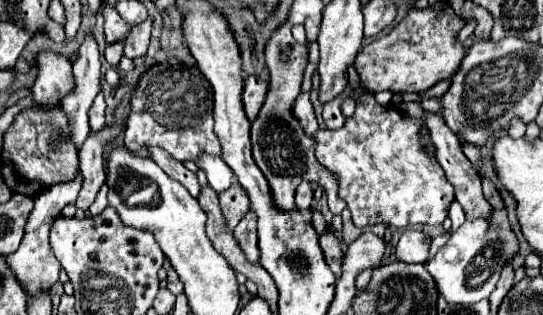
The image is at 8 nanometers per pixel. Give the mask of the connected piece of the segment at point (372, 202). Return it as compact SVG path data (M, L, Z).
M364 91L360 97L356 97L354 115L348 117L344 127L340 127L338 131L326 131L318 127L308 93L302 93L294 101L292 111L306 135L310 135L316 141L316 159L338 177L338 197L346 201L352 213L352 221L358 227L368 227L374 223L386 223L398 229L412 225L442 225L442 221L448 217L448 209L454 201L454 187L446 179L434 153L430 153L420 143L422 119L408 117L400 113L400 109L396 109L394 105L378 105L374 93L370 91Z

